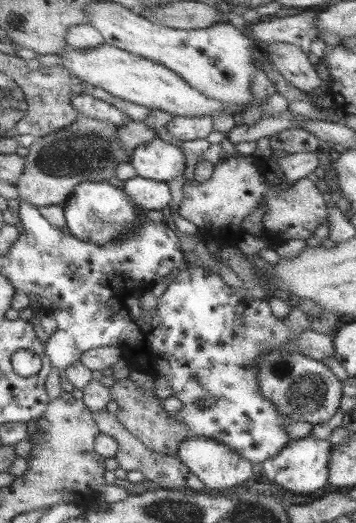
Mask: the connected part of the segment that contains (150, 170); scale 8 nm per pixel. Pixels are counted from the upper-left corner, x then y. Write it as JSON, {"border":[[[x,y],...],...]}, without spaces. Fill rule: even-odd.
{"border":[[[155,138],[134,151],[132,165],[141,177],[170,183],[187,171],[187,155],[181,146]]]}

